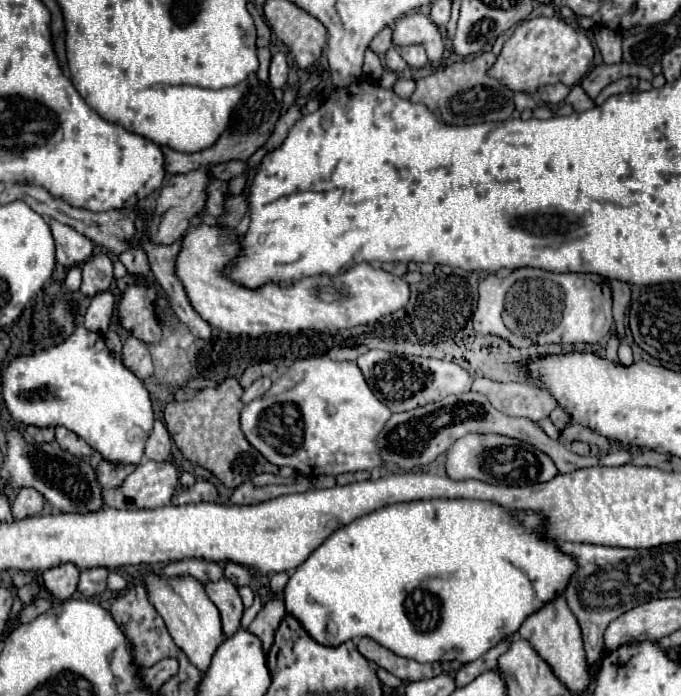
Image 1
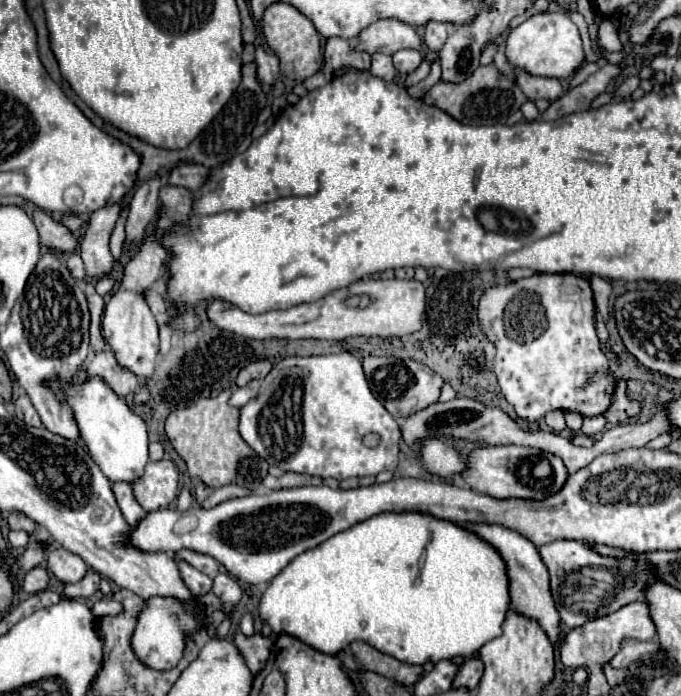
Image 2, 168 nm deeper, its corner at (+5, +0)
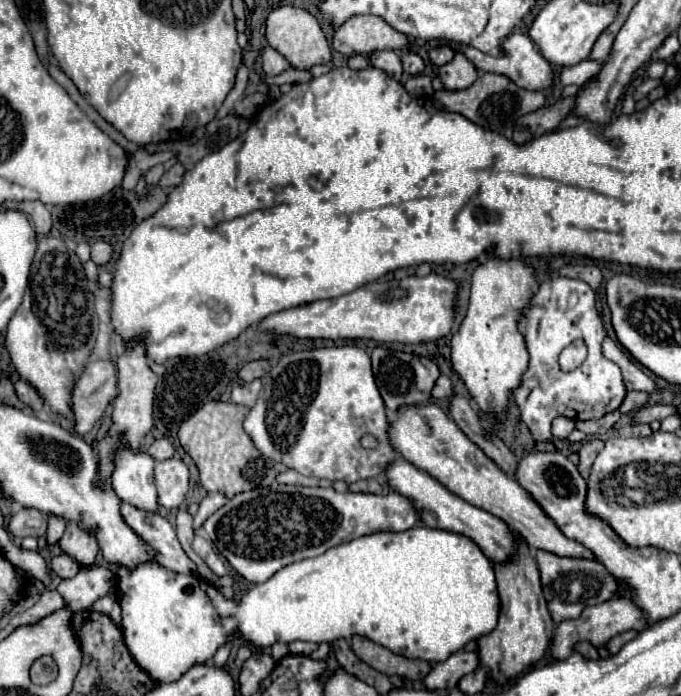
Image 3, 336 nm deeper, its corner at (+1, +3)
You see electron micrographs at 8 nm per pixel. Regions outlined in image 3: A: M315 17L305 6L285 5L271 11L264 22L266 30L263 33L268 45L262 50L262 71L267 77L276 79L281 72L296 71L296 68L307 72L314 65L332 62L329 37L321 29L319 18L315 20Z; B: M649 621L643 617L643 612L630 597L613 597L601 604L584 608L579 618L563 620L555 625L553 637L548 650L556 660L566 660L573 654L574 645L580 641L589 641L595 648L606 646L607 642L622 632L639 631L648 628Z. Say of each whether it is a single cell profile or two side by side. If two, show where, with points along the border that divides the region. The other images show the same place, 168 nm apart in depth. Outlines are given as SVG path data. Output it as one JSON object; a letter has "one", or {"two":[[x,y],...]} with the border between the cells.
{"A":{"two":[[267,45],[276,49],[292,69]]},"B":"one"}

